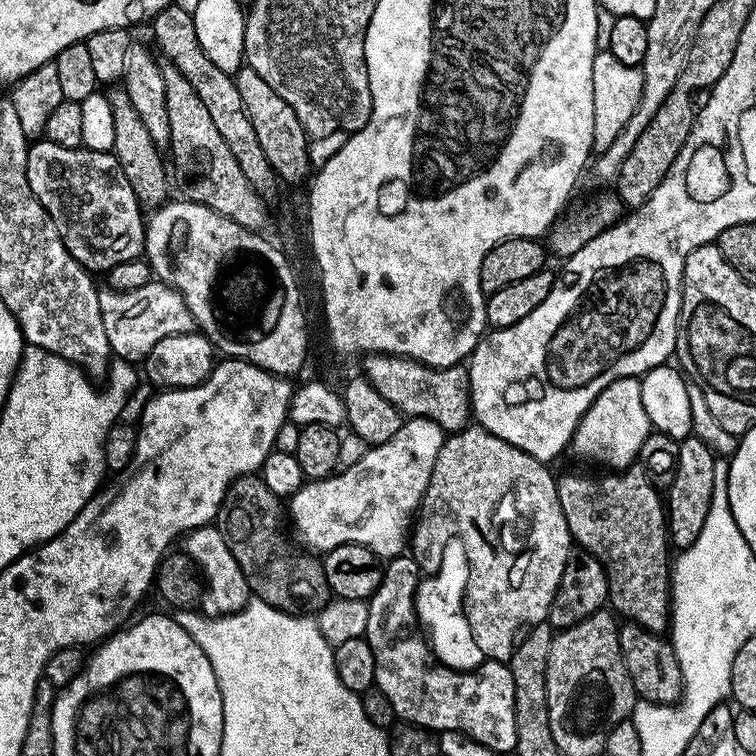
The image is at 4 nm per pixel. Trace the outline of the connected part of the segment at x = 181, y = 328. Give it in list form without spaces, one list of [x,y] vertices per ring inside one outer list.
[[[153,280],[130,292],[116,292],[104,286],[98,290],[102,326],[113,355],[128,362],[141,363],[164,337],[188,333],[195,329],[195,320],[185,304],[184,295],[163,281]]]

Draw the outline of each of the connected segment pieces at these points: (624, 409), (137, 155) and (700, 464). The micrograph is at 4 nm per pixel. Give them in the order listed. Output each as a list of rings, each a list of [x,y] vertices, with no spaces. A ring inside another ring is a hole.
[[[631,376],[610,382],[610,386],[606,386],[606,390],[598,394],[598,398],[588,407],[580,425],[576,427],[570,448],[582,459],[601,464],[601,469],[623,470],[637,463],[640,447],[652,431],[652,424],[642,406],[640,380]]]
[[[112,86],[107,89],[106,95],[110,109],[114,114],[114,146],[111,150],[113,156],[120,160],[122,170],[134,190],[141,206],[159,206],[169,199],[168,172],[164,169],[164,160],[160,157],[161,149],[150,138],[142,118],[134,110],[134,102],[130,102],[130,94],[122,86]]]
[[[695,434],[679,441],[679,447],[677,470],[666,488],[666,531],[671,547],[683,550],[695,542],[698,534],[702,534],[706,514],[710,514],[710,498],[714,494],[714,466],[718,456]]]

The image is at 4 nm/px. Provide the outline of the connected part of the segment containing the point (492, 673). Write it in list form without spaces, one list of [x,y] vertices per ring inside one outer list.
[[[412,555],[393,556],[384,564],[382,582],[368,600],[370,618],[366,618],[363,637],[370,642],[370,650],[374,650],[375,687],[390,698],[390,706],[394,706],[397,717],[405,724],[431,728],[437,734],[461,732],[474,738],[474,742],[482,742],[482,746],[489,748],[493,754],[515,753],[518,730],[514,722],[514,678],[507,663],[485,659],[484,664],[468,672],[456,671],[440,663],[416,616],[415,596],[421,579],[420,567]]]

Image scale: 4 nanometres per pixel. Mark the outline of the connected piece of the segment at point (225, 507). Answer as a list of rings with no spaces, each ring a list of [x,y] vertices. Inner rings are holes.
[[[253,474],[251,476],[239,476],[237,480],[228,487],[228,492],[224,496],[224,501],[220,507],[220,511],[217,512],[214,521],[215,527],[220,529],[222,538],[226,538],[226,546],[230,546],[230,554],[234,554],[234,562],[238,562],[238,566],[242,566],[242,574],[246,578],[248,587],[250,589],[251,595],[258,600],[265,600],[270,606],[274,606],[278,610],[283,612],[291,612],[293,614],[300,614],[305,611],[304,608],[304,596],[308,600],[312,600],[315,596],[329,595],[328,583],[326,582],[326,574],[324,573],[323,563],[315,555],[309,554],[307,551],[299,550],[300,552],[295,552],[294,549],[288,545],[288,540],[284,537],[284,524],[286,528],[286,508],[282,503],[281,497],[275,496],[274,493],[268,489],[266,482],[261,480],[259,475]]]

